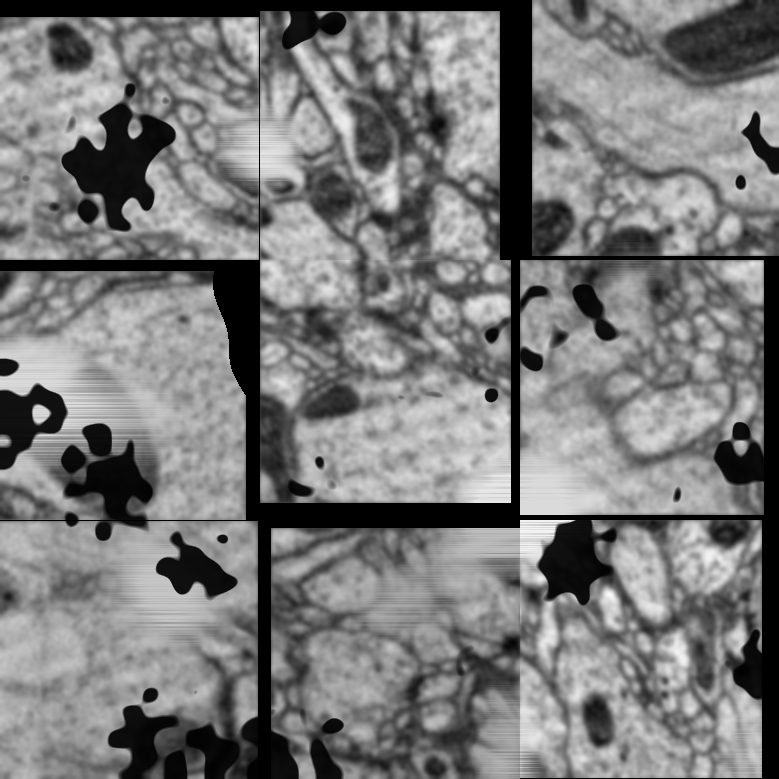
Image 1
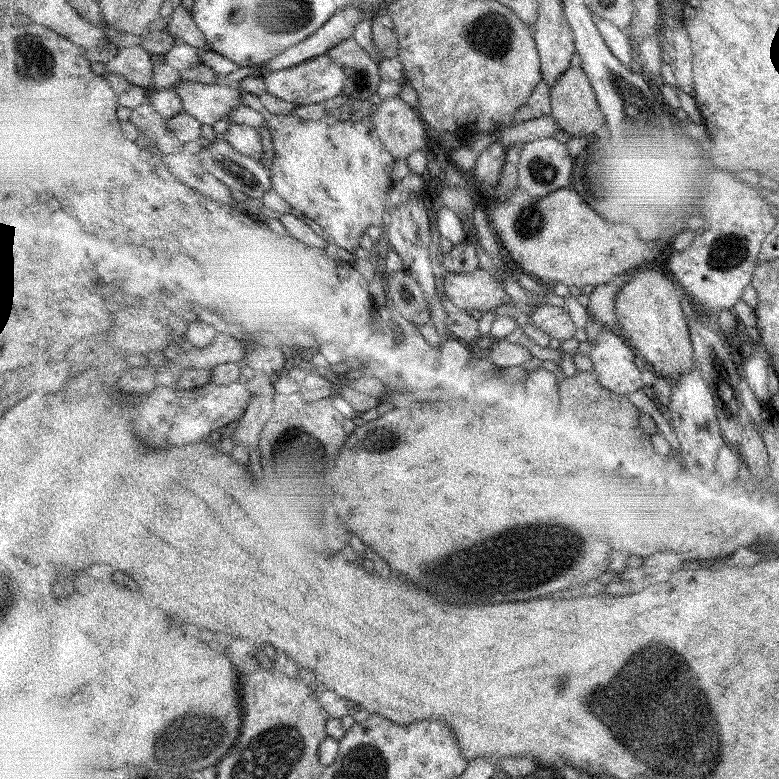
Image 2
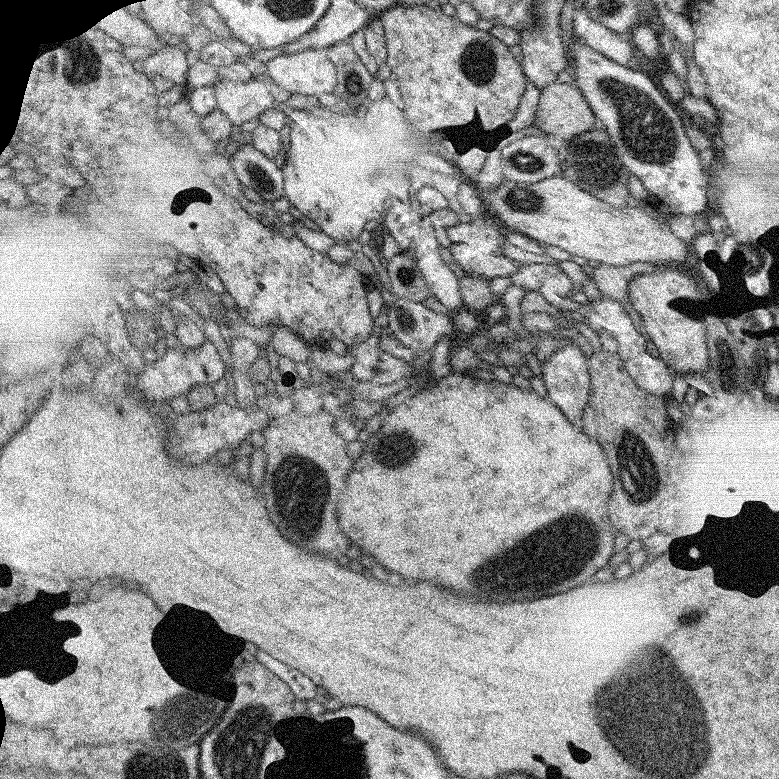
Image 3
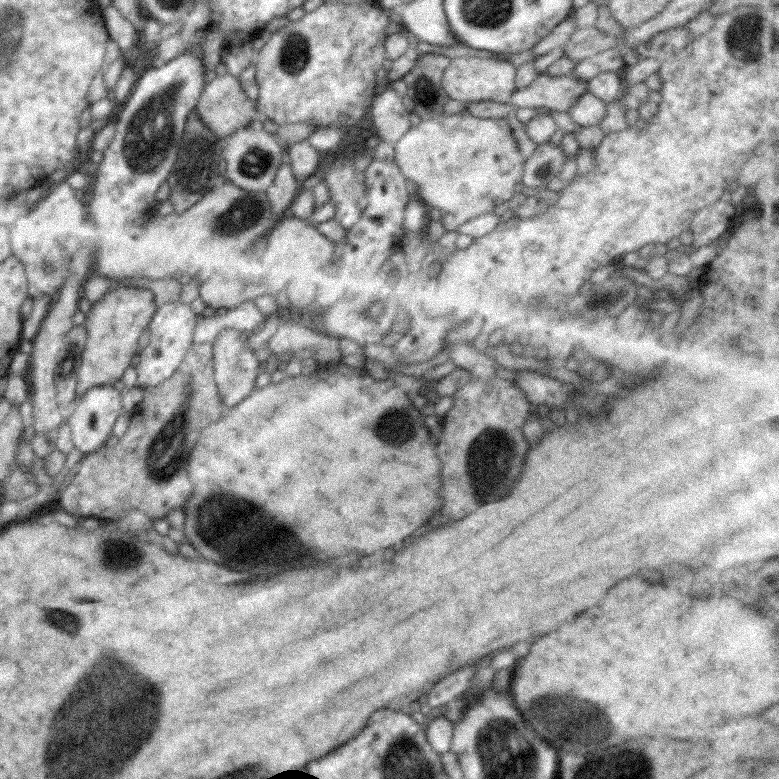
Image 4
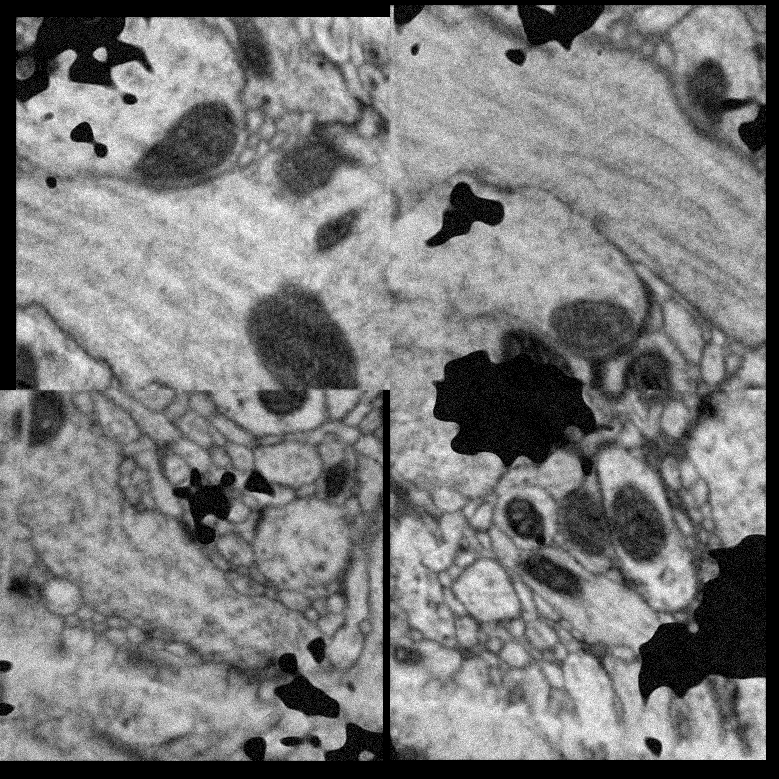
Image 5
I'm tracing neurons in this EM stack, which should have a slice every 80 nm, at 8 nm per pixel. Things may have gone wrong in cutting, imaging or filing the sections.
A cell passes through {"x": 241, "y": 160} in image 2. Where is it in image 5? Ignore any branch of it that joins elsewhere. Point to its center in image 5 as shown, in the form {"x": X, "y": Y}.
{"x": 239, "y": 553}

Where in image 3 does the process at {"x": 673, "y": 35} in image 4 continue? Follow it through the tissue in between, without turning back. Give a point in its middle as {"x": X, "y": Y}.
{"x": 172, "y": 62}

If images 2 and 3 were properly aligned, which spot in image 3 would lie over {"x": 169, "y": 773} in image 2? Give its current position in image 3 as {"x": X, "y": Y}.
{"x": 162, "y": 752}

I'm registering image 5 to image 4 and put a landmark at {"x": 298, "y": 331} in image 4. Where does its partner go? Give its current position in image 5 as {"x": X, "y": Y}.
{"x": 468, "y": 667}

